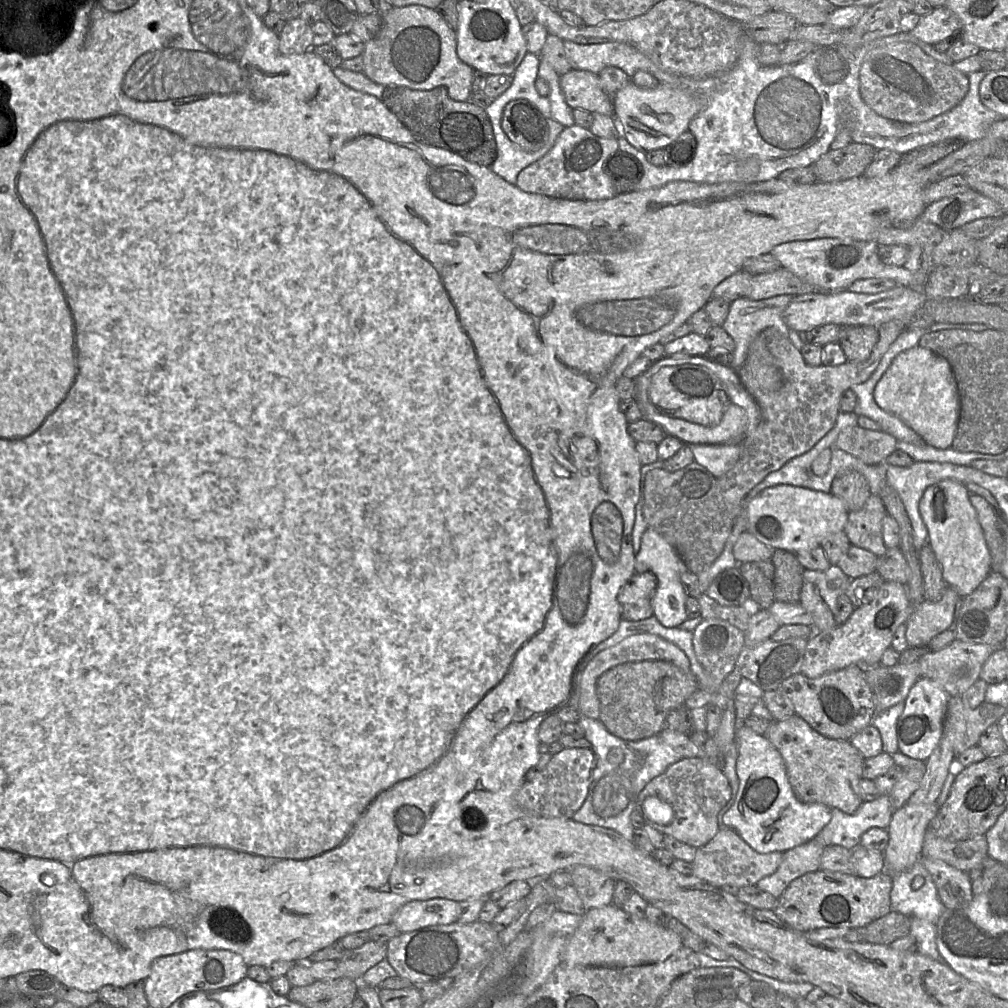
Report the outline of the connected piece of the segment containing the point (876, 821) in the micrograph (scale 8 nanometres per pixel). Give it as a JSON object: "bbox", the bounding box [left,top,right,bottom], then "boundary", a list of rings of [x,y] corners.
{"bbox":[814,795,893,849],"boundary":[[[889,795],[863,803],[851,815],[832,808],[830,822],[814,839],[824,847],[837,845],[853,849],[859,845],[861,836],[867,830],[887,829],[893,813]]]}

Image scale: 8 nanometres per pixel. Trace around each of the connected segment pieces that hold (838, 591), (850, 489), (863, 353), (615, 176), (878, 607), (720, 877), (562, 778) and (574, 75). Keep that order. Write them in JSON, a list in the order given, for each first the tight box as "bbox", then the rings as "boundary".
[{"bbox":[801,565,852,615],"boundary":[[[830,565],[825,571],[805,569],[803,580],[801,594],[803,594],[806,583],[814,585],[834,615],[838,597],[845,594],[852,579],[838,566]]]},{"bbox":[831,470,871,512],"boundary":[[[854,470],[840,472],[835,477],[831,493],[844,502],[849,512],[863,508],[871,496],[866,478]]]},{"bbox":[838,325,878,362],"boundary":[[[869,325],[846,327],[838,344],[847,361],[861,362],[869,358],[878,341],[878,328]]]},{"bbox":[603,148,644,194],"boundary":[[[619,148],[606,159],[603,171],[613,184],[616,194],[636,190],[644,173],[640,161],[632,154]]]},{"bbox":[801,581,911,678],"boundary":[[[884,581],[877,591],[866,594],[866,603],[855,608],[845,623],[837,625],[830,633],[814,632],[808,640],[801,673],[807,678],[817,678],[849,666],[870,668],[881,665],[881,657],[891,646],[895,630],[906,624],[911,613],[907,585]]]},{"bbox":[691,826,783,891],"boundary":[[[721,826],[712,840],[696,849],[691,862],[692,875],[712,885],[735,891],[742,886],[755,885],[761,878],[774,873],[782,857],[783,852],[756,852],[734,830]]]},{"bbox":[514,748,596,818],"boundary":[[[564,748],[558,754],[553,755],[548,765],[542,771],[534,775],[533,770],[527,773],[524,783],[514,795],[515,805],[526,813],[537,817],[573,818],[574,814],[582,807],[588,795],[595,766],[596,756],[592,749]]]},{"bbox":[560,70,613,116],"boundary":[[[570,70],[560,76],[560,86],[566,103],[572,109],[613,116],[612,96],[602,89],[598,74]]]}]

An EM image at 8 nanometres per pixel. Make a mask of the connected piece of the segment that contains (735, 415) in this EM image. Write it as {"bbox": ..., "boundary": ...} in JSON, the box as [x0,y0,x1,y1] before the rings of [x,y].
{"bbox":[635,358,760,445],"boundary":[[[689,358],[678,359],[665,359],[657,362],[648,368],[643,374],[635,379],[636,394],[635,400],[642,412],[643,418],[660,426],[666,435],[670,435],[678,438],[684,444],[697,444],[697,445],[723,445],[723,444],[736,444],[743,440],[748,432],[754,430],[760,422],[760,410],[751,401],[745,390],[741,387],[736,377],[726,368],[706,360],[694,359],[693,362],[697,362],[698,365],[705,366],[712,371],[722,382],[728,397],[730,404],[727,407],[720,423],[714,427],[704,427],[698,424],[687,422],[682,419],[673,418],[661,414],[656,410],[649,398],[649,387],[653,376],[663,367],[678,366],[684,363],[691,362]]]}

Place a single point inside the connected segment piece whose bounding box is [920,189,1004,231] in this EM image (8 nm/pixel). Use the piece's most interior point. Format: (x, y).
(950, 213)

